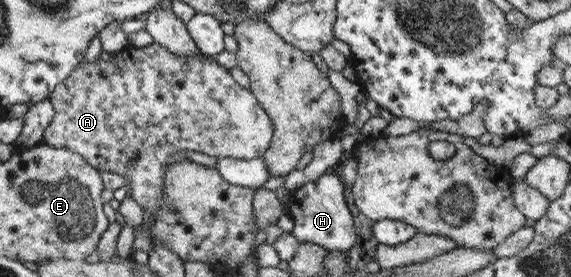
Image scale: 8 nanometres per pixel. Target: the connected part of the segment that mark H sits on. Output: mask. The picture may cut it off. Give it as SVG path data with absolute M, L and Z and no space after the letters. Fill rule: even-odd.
M332 170L296 189L294 198L298 200L298 206L287 206L287 210L295 222L290 233L299 243L314 243L324 249L338 252L348 251L354 246L356 226L346 205L342 181L337 170Z

